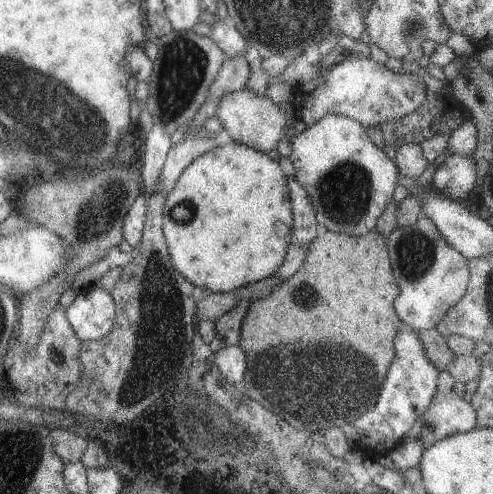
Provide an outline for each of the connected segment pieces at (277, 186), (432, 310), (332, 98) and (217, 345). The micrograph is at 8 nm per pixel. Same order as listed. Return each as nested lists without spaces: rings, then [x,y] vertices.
[[[231,141],[198,156],[170,190],[163,205],[162,232],[172,266],[201,289],[229,292],[275,275],[291,244],[293,217],[286,177],[270,154]]]
[[[426,216],[414,225],[397,227],[388,238],[394,278],[400,286],[400,296],[394,302],[398,319],[412,331],[435,328],[444,314],[466,293],[469,282],[469,261],[453,248]]]
[[[354,52],[337,64],[315,67],[316,76],[295,87],[294,106],[301,124],[316,124],[331,113],[358,120],[364,127],[381,125],[386,120],[401,118],[421,107],[427,100],[426,84],[417,75],[391,72],[383,64],[360,58]]]
[[[242,300],[232,310],[229,310],[224,316],[220,316],[215,321],[216,336],[214,336],[214,340],[209,344],[212,353],[216,353],[226,346],[239,344],[241,326],[248,308],[250,308],[250,302]]]

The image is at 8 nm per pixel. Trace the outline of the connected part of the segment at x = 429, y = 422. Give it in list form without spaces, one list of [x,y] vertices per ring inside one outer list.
[[[447,371],[439,372],[436,394],[424,412],[424,426],[418,436],[424,448],[446,436],[468,432],[477,427],[475,409],[454,392],[454,384],[454,378]]]

